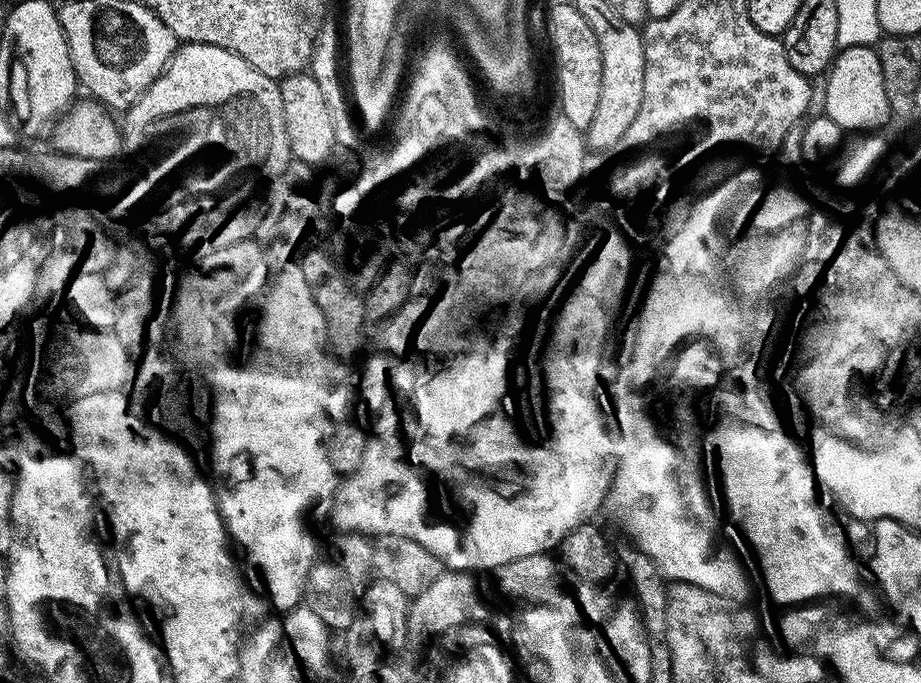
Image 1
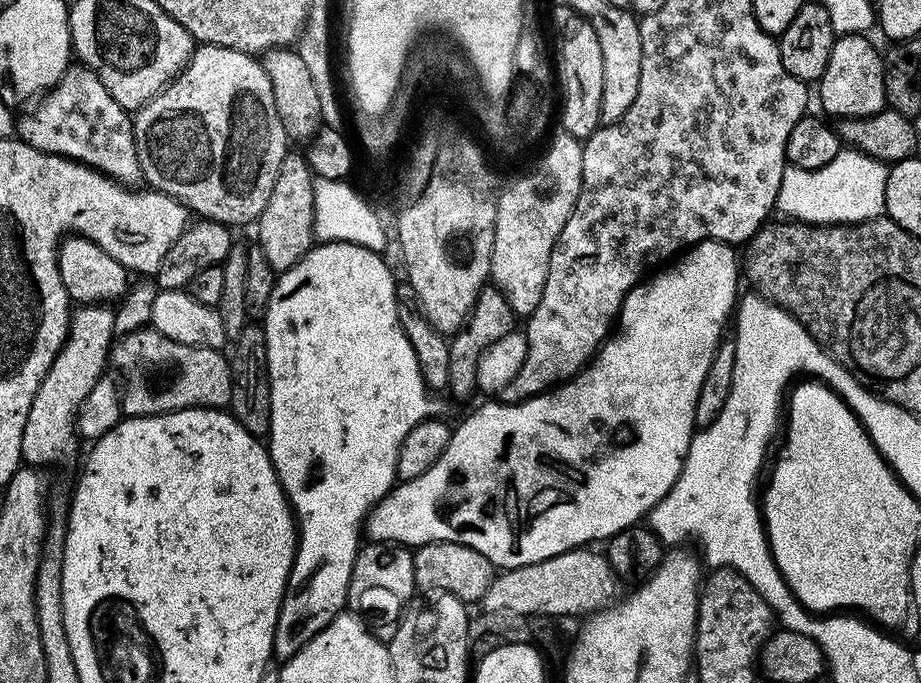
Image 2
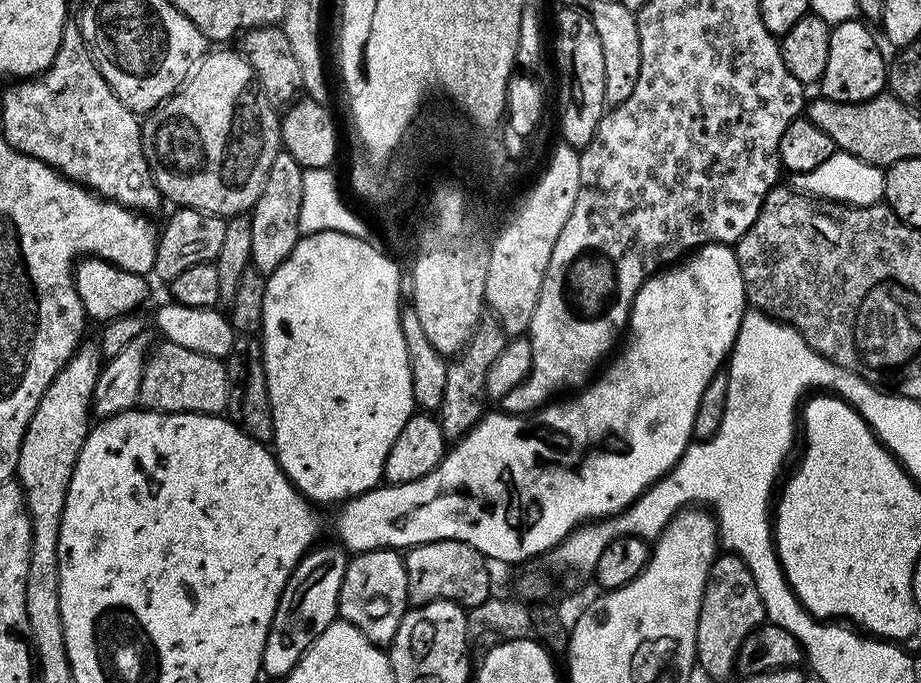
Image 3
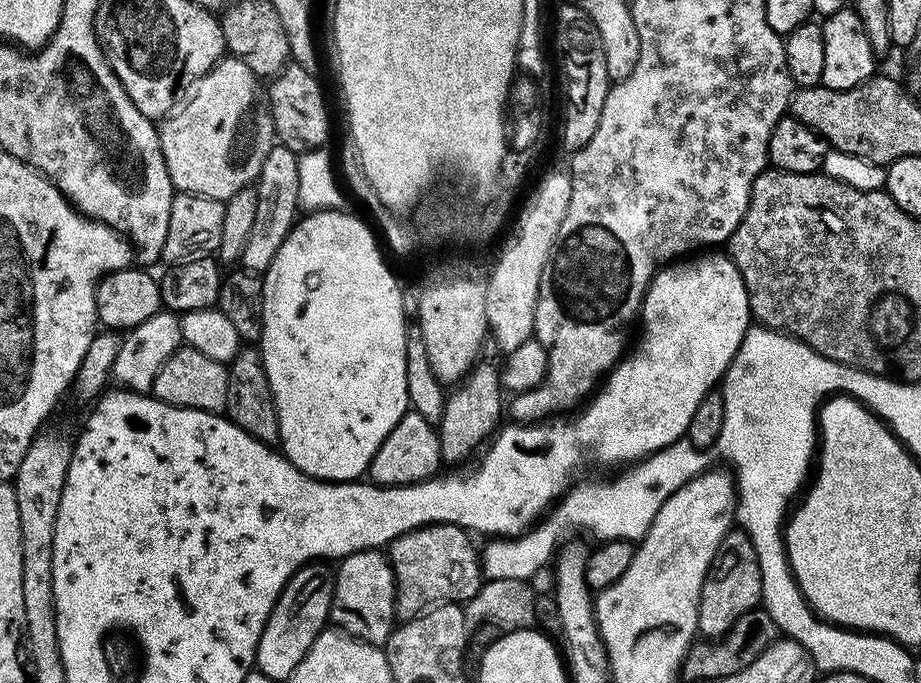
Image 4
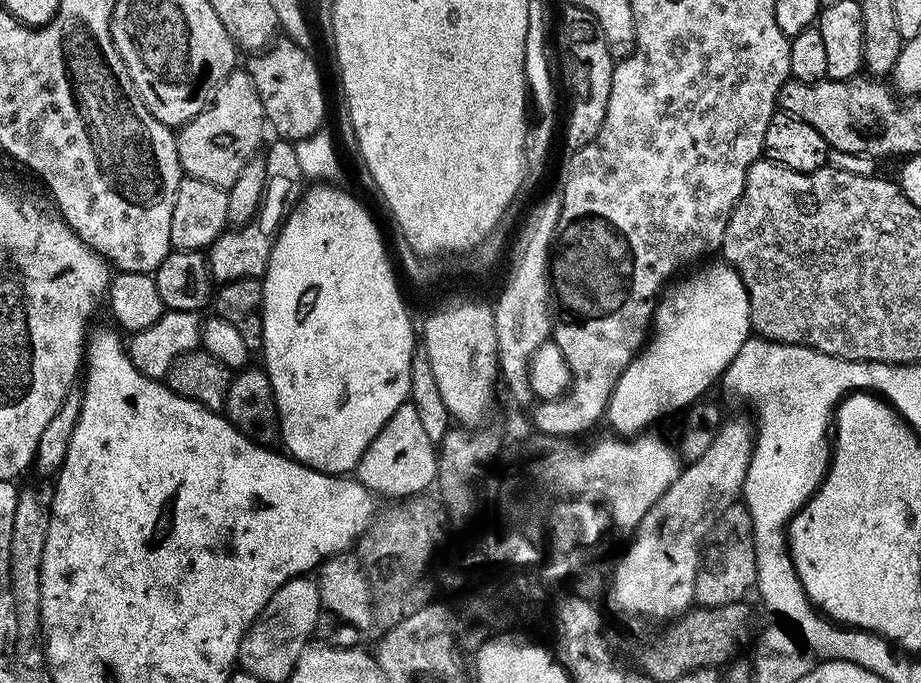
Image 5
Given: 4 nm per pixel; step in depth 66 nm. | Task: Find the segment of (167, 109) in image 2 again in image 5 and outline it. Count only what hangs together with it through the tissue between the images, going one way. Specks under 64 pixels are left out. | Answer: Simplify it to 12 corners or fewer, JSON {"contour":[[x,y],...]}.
{"contour":[[229,72],[176,132],[183,175],[228,189],[261,151],[262,98]]}

